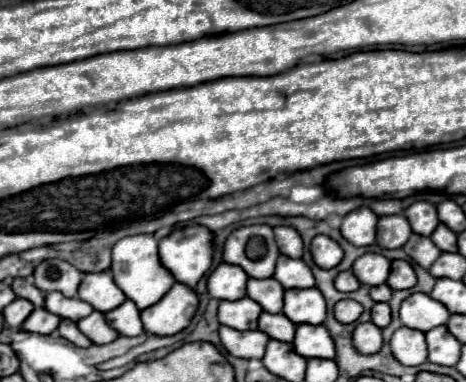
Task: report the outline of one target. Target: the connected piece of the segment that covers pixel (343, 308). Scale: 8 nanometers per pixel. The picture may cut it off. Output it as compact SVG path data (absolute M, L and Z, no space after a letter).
M339 300L333 308L333 314L337 318L337 322L341 324L351 324L351 322L357 322L357 318L361 316L363 312L363 306L355 300Z

